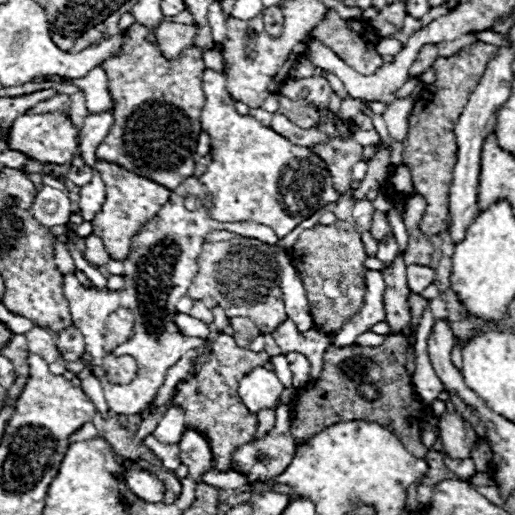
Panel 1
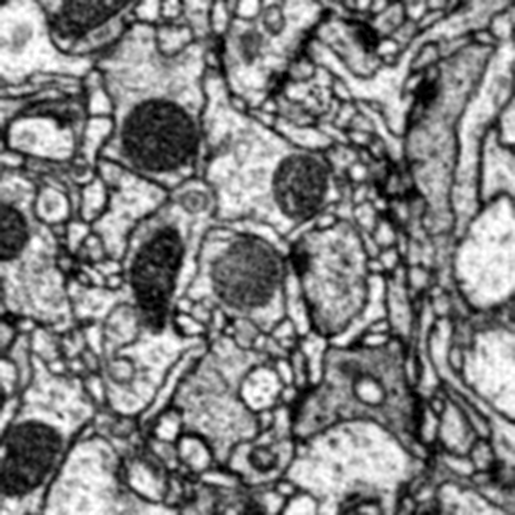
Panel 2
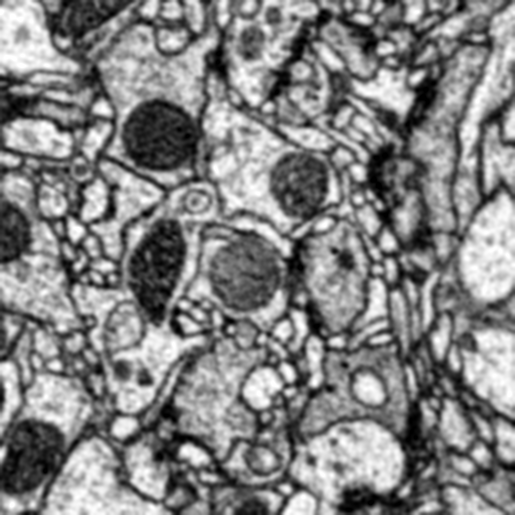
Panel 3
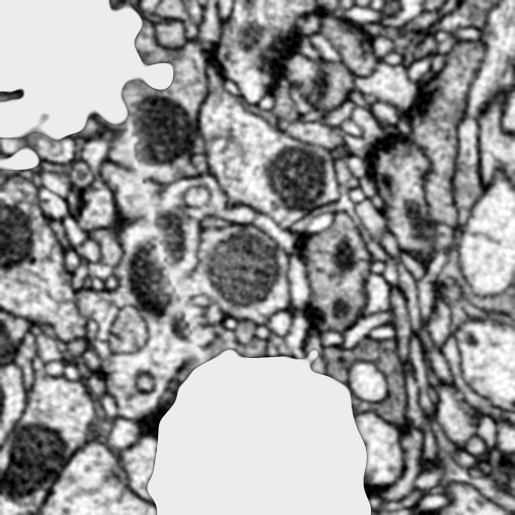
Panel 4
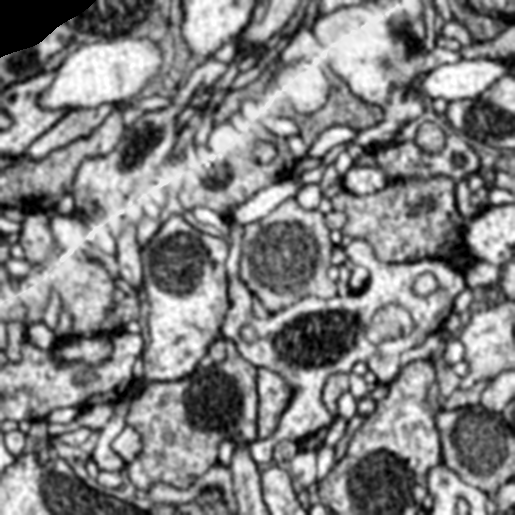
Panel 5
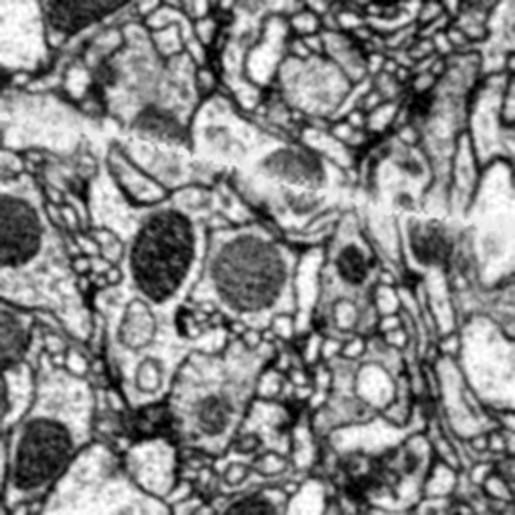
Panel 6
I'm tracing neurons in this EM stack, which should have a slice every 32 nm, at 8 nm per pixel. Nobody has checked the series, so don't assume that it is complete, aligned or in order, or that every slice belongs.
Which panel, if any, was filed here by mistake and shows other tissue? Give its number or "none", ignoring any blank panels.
none

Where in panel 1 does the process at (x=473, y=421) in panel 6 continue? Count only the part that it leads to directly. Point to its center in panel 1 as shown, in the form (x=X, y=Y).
(x=458, y=437)

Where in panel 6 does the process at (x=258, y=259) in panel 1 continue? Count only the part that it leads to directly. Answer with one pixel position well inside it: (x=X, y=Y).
(x=250, y=286)

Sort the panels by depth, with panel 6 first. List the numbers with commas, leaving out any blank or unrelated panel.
6, 5, 4, 3, 2, 1

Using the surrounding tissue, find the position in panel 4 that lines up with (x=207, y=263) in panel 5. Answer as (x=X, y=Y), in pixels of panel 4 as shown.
(x=279, y=201)

